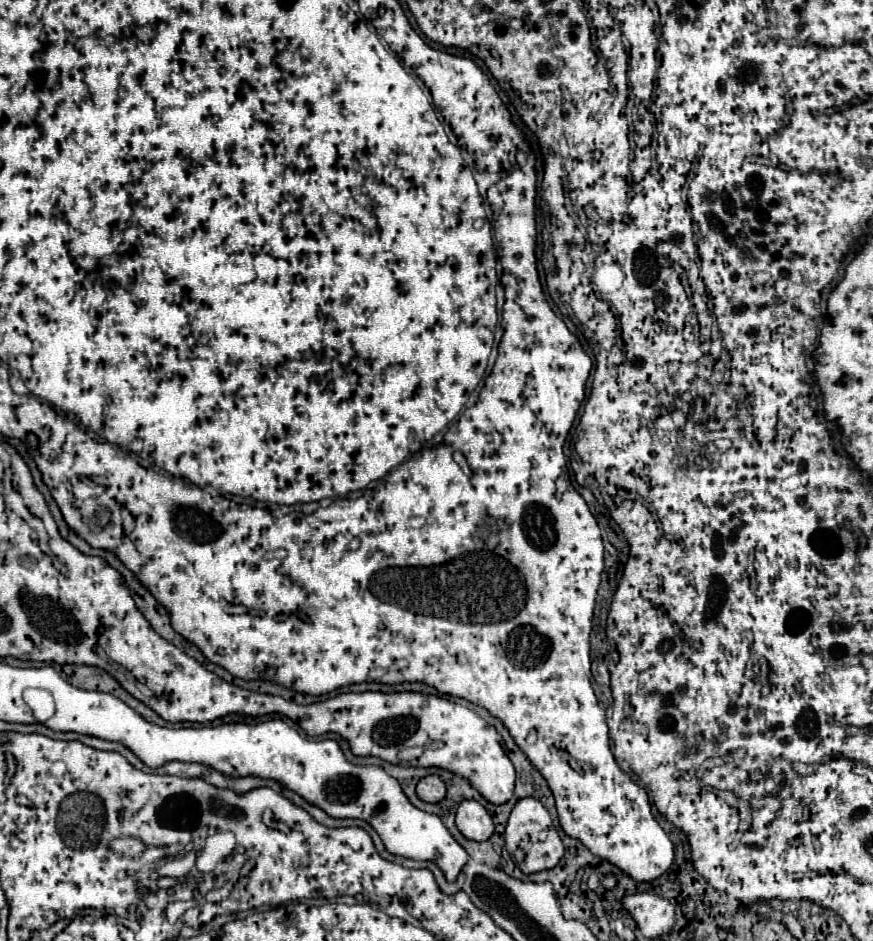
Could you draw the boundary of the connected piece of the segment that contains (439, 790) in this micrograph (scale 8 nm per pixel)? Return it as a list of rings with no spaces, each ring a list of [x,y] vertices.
[[[431,774],[431,776],[425,776],[419,780],[417,784],[417,796],[423,800],[423,802],[441,802],[445,798],[445,782],[441,780],[441,776],[437,774]]]

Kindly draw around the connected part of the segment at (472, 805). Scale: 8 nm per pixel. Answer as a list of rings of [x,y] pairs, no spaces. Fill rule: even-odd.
[[[463,800],[457,808],[457,828],[469,840],[489,840],[495,832],[495,824],[487,808],[477,800]]]

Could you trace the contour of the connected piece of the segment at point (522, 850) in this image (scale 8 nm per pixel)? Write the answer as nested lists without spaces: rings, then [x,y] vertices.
[[[537,798],[517,800],[517,804],[511,810],[507,828],[505,828],[505,846],[507,846],[507,852],[511,854],[513,862],[519,866],[519,870],[523,874],[533,874],[533,872],[541,872],[541,870],[549,870],[549,868],[557,866],[565,852],[559,832],[553,826],[551,814]]]

